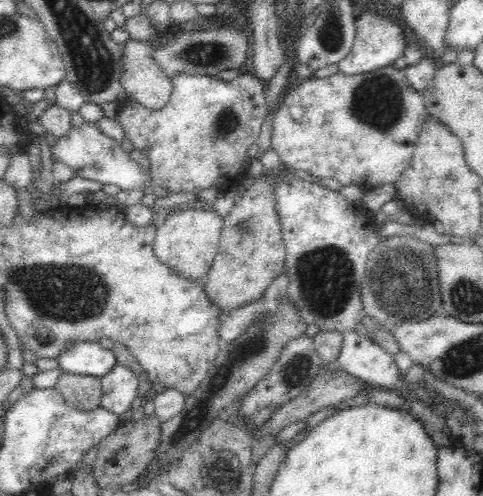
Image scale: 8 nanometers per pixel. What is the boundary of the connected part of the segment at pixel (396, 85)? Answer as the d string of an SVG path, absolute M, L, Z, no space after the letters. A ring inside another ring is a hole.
M393 65L377 68L375 71L360 73L359 75L344 75L337 71L335 74L326 78L318 78L311 76L309 79L301 80L288 90L278 103L278 110L273 118L273 133L271 135L271 147L278 153L279 160L289 168L296 168L302 172L308 172L312 176L319 178L334 178L342 184L342 186L356 185L363 189L366 193L377 186L388 183L394 183L402 174L404 167L407 166L415 151L415 142L420 134L423 122L427 118L427 109L424 97L416 90L412 89L411 84L407 81L404 69L396 69Z

